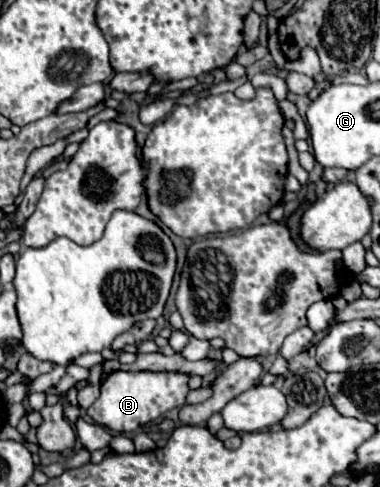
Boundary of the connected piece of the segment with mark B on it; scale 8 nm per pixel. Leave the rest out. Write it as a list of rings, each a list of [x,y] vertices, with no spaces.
[[[114,371],[106,377],[100,389],[100,397],[92,407],[88,407],[88,415],[98,423],[116,433],[132,433],[142,425],[156,421],[160,415],[174,407],[182,407],[186,403],[188,393],[188,375],[186,373],[152,373],[152,371]]]

